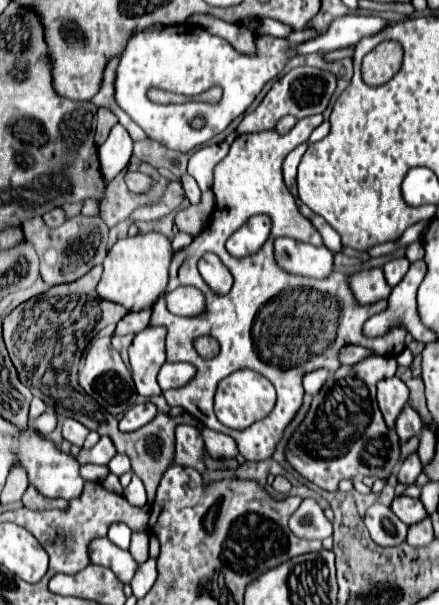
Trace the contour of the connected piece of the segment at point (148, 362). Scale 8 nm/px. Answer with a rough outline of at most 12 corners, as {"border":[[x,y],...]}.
{"border":[[145,328],[129,346],[137,392],[159,396],[165,328]]}

